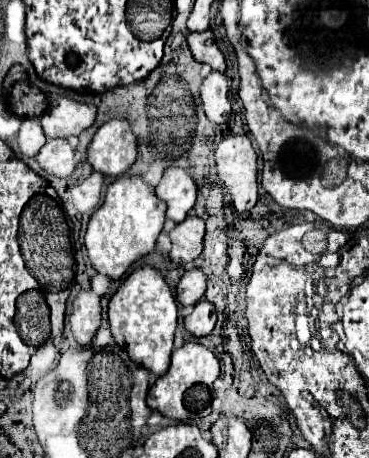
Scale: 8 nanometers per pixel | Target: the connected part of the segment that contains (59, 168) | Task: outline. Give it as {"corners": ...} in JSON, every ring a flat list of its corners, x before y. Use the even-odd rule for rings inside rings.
{"corners":[[47,139,37,161,43,171,57,177,69,177,75,169,75,151,67,139]]}

